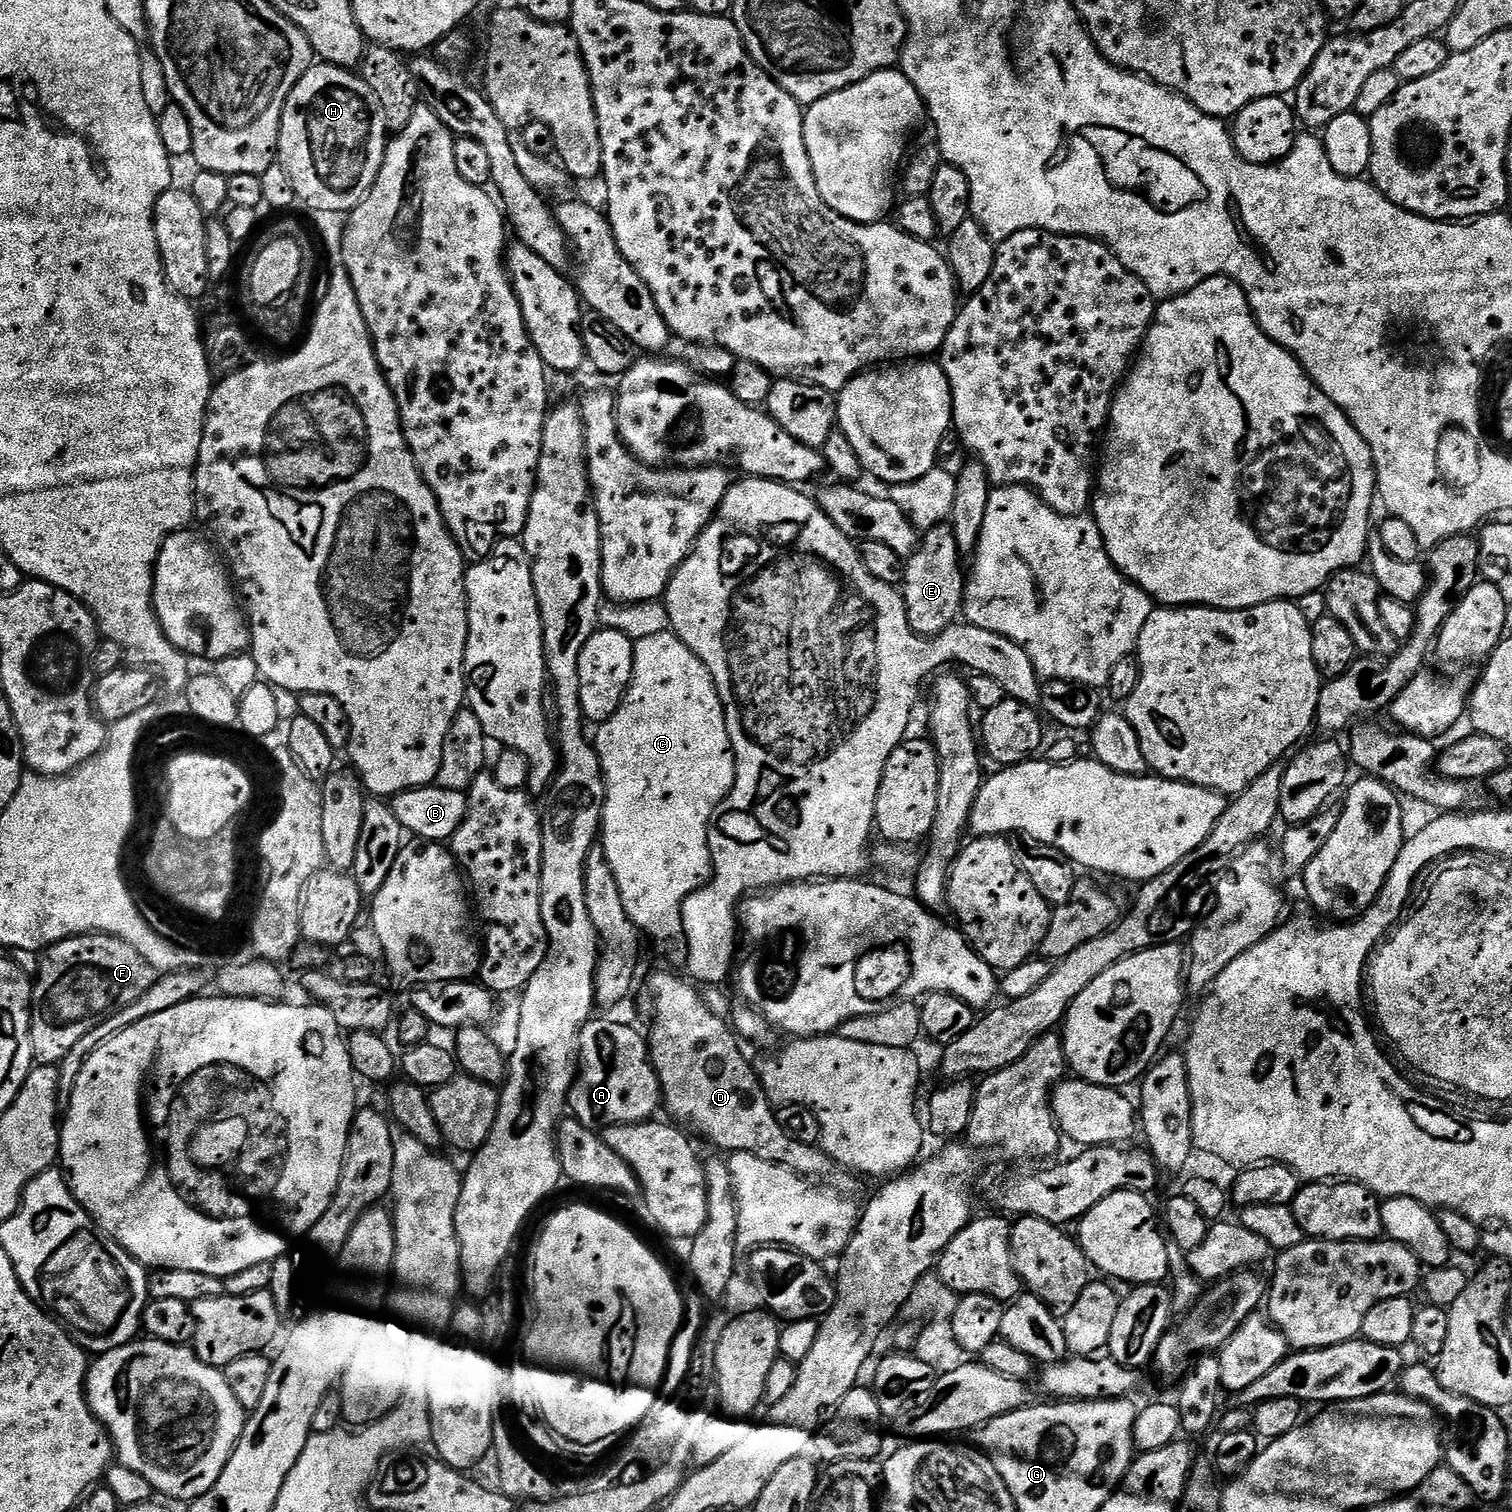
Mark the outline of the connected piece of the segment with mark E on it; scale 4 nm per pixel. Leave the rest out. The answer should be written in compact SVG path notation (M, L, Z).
M950 526L925 531L919 537L916 553L907 557L902 595L904 609L908 612L908 624L917 636L939 637L940 633L952 627L959 612L961 615L966 604L966 568L960 565L960 559L962 553L958 538L954 538L954 530Z

